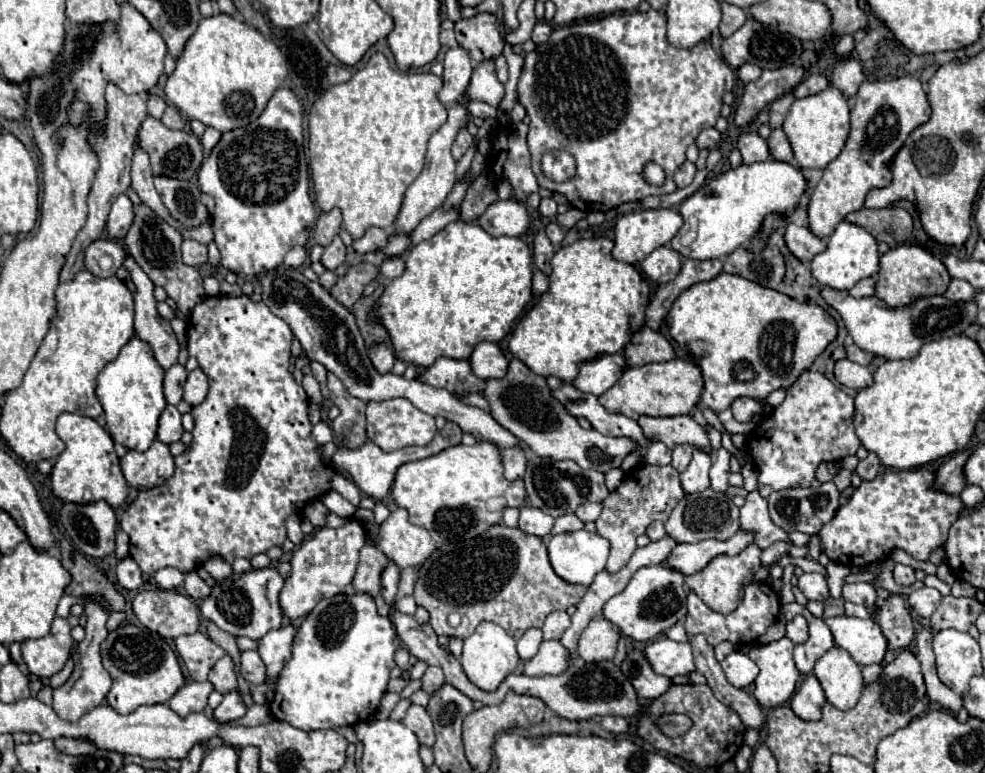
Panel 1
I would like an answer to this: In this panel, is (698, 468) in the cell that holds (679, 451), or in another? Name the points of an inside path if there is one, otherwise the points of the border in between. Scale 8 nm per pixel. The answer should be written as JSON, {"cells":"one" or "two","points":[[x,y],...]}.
{"cells":"two","points":[[680,473],[684,472],[684,470],[688,468],[688,464],[690,464],[690,462],[692,461],[695,449]]}

